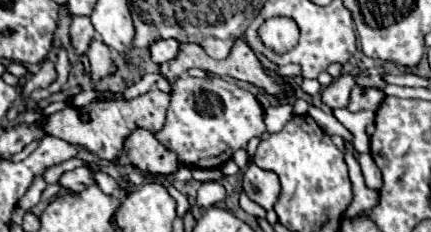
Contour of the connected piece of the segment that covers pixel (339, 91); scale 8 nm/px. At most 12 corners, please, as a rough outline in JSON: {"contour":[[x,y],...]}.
{"contour":[[343,72],[323,90],[329,108],[345,108],[355,78]]}

